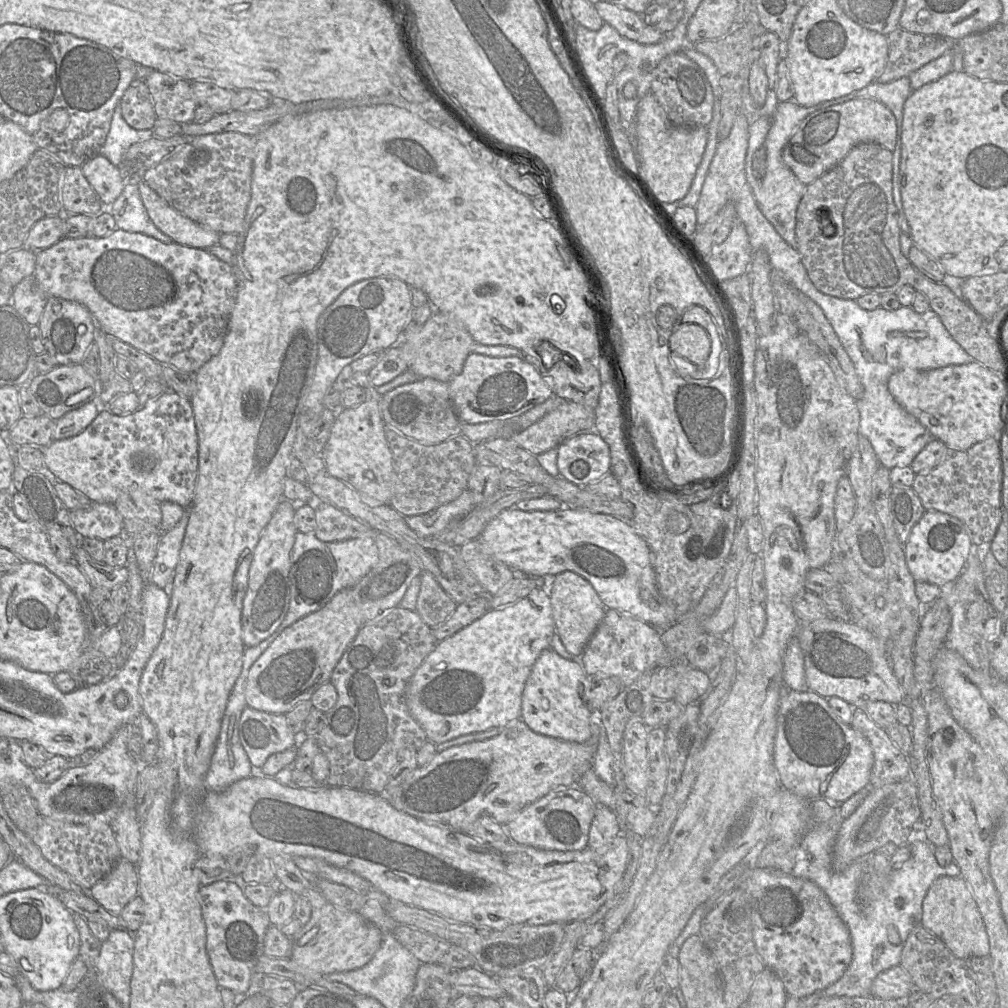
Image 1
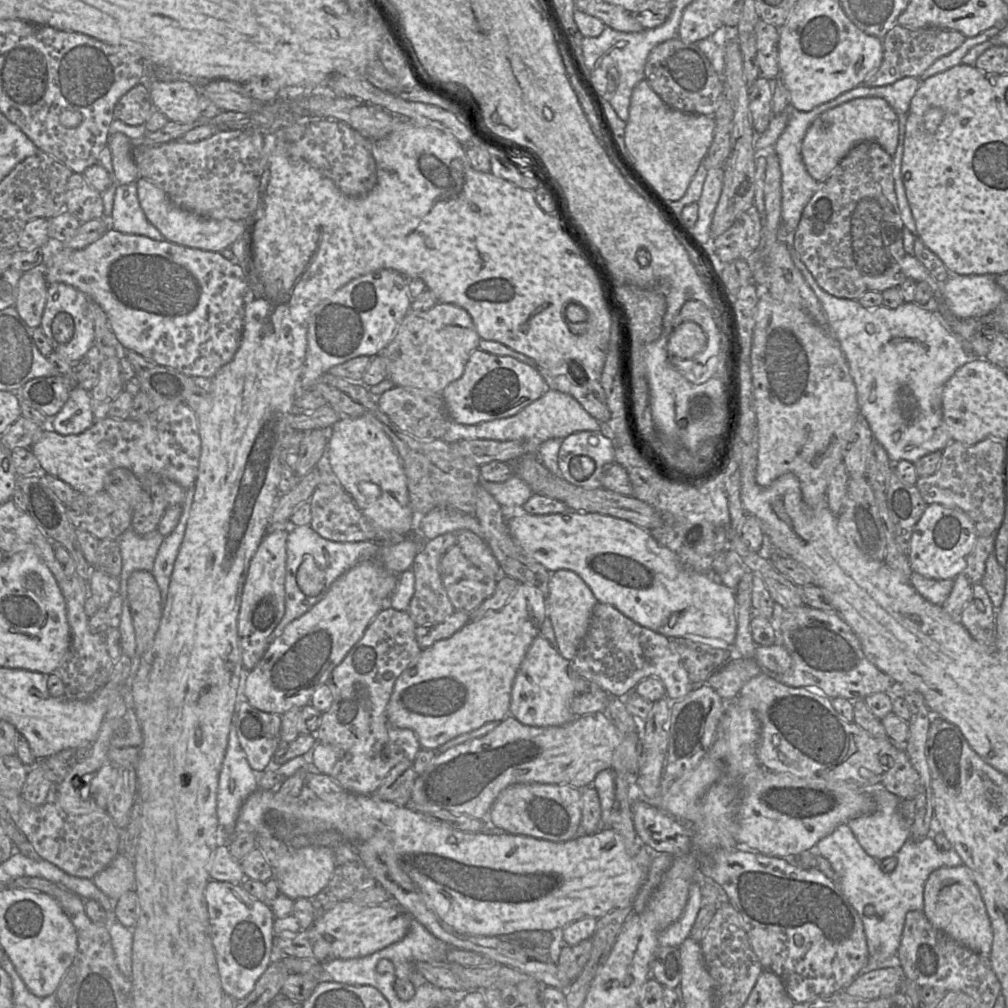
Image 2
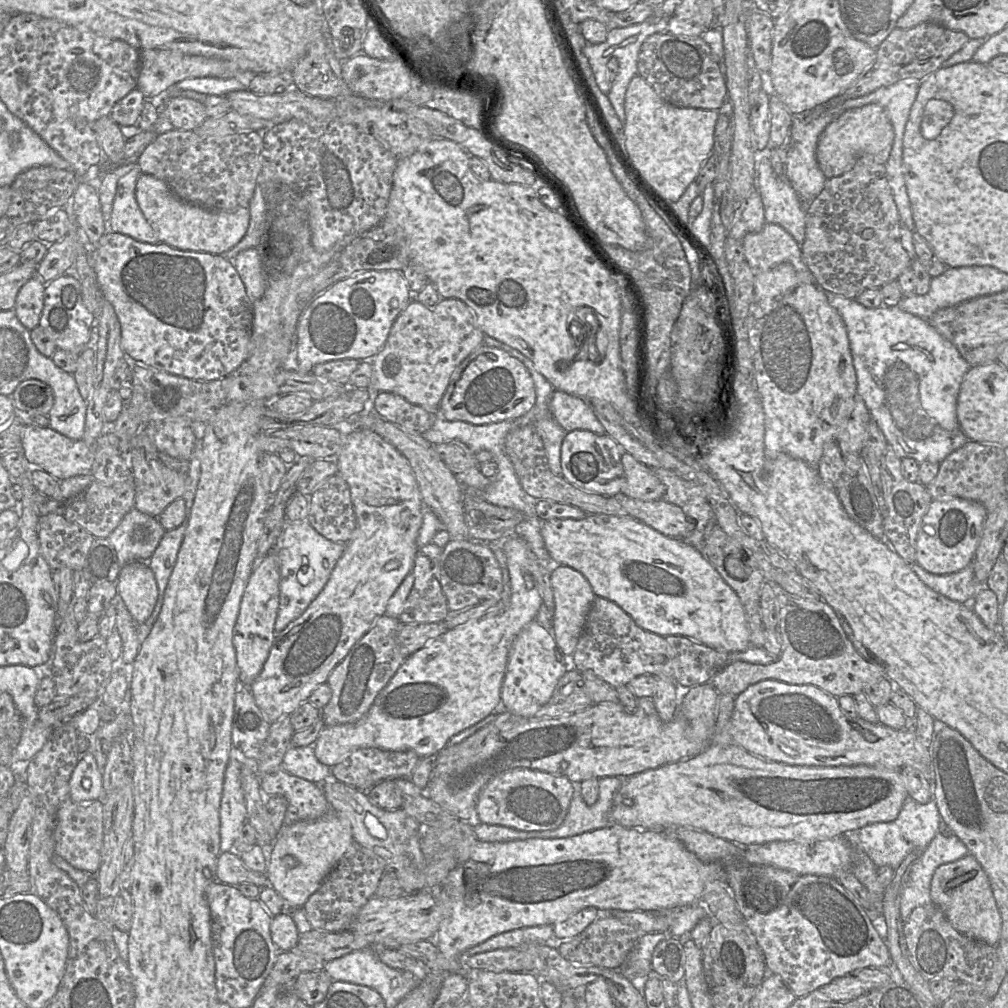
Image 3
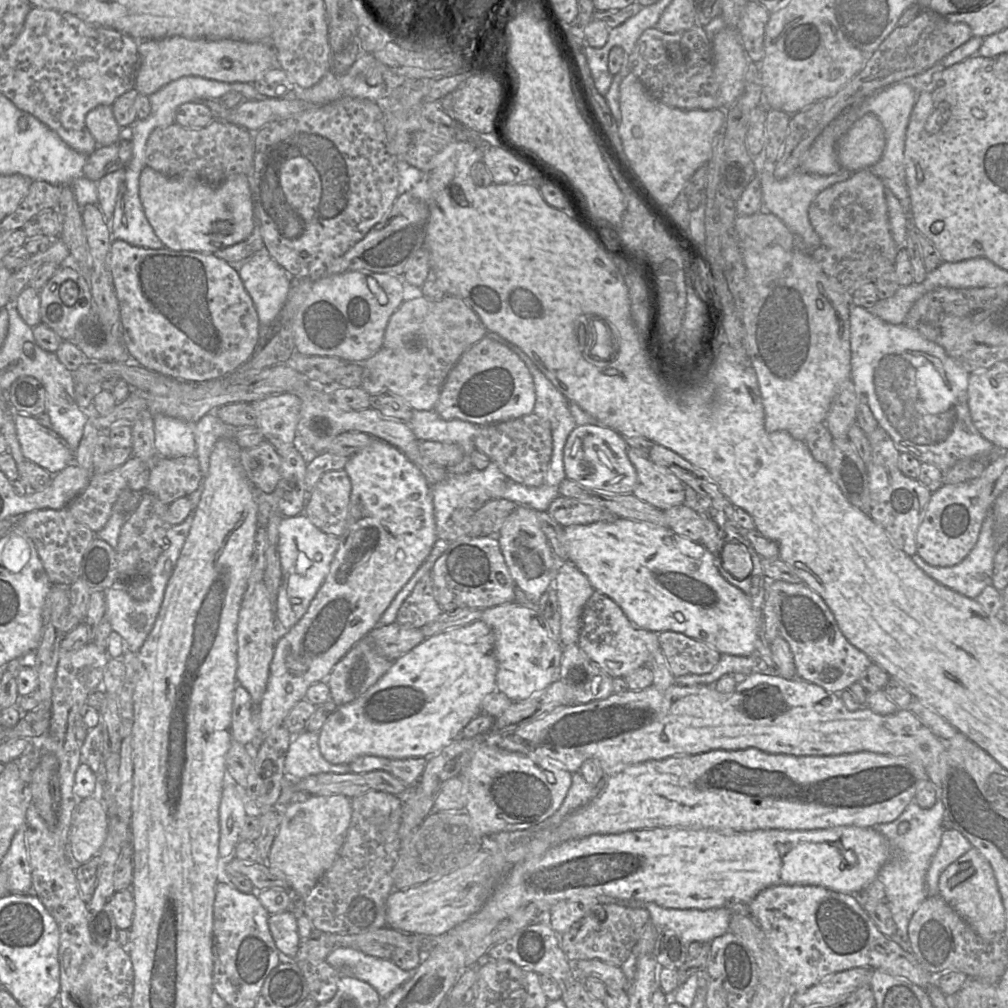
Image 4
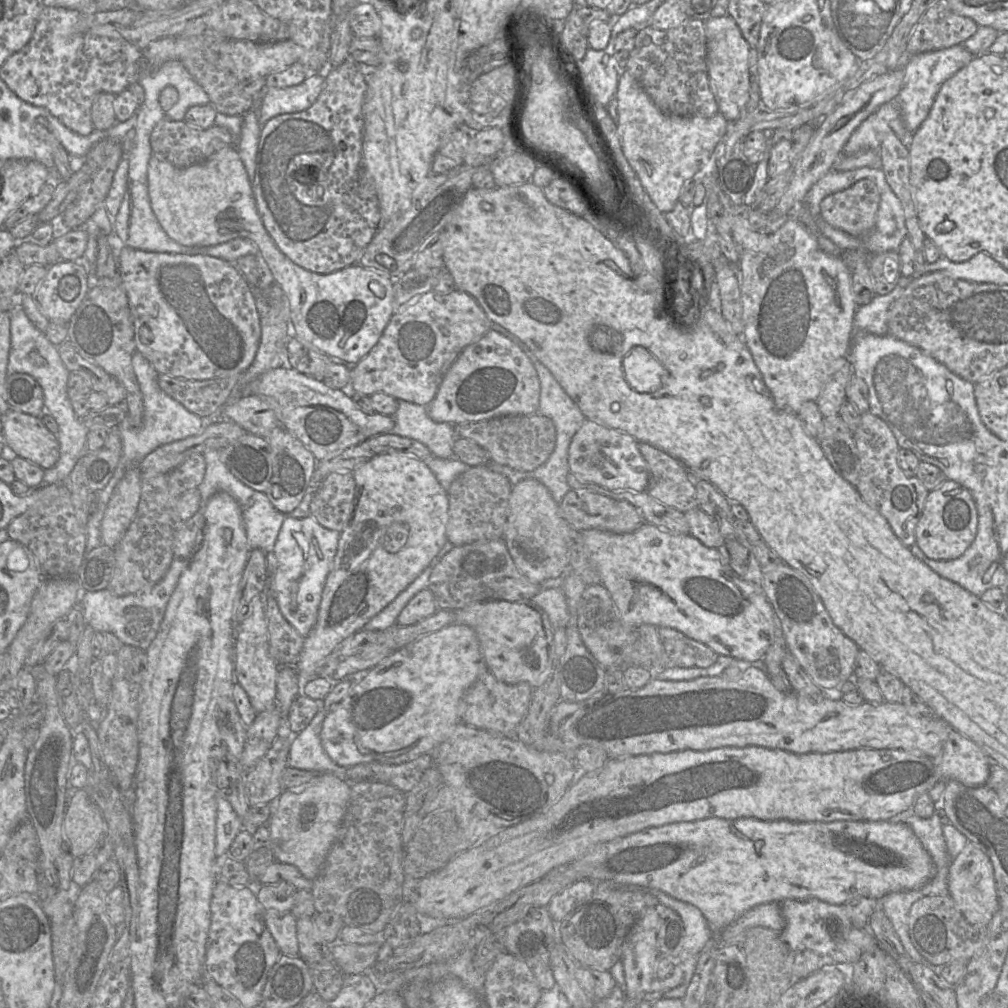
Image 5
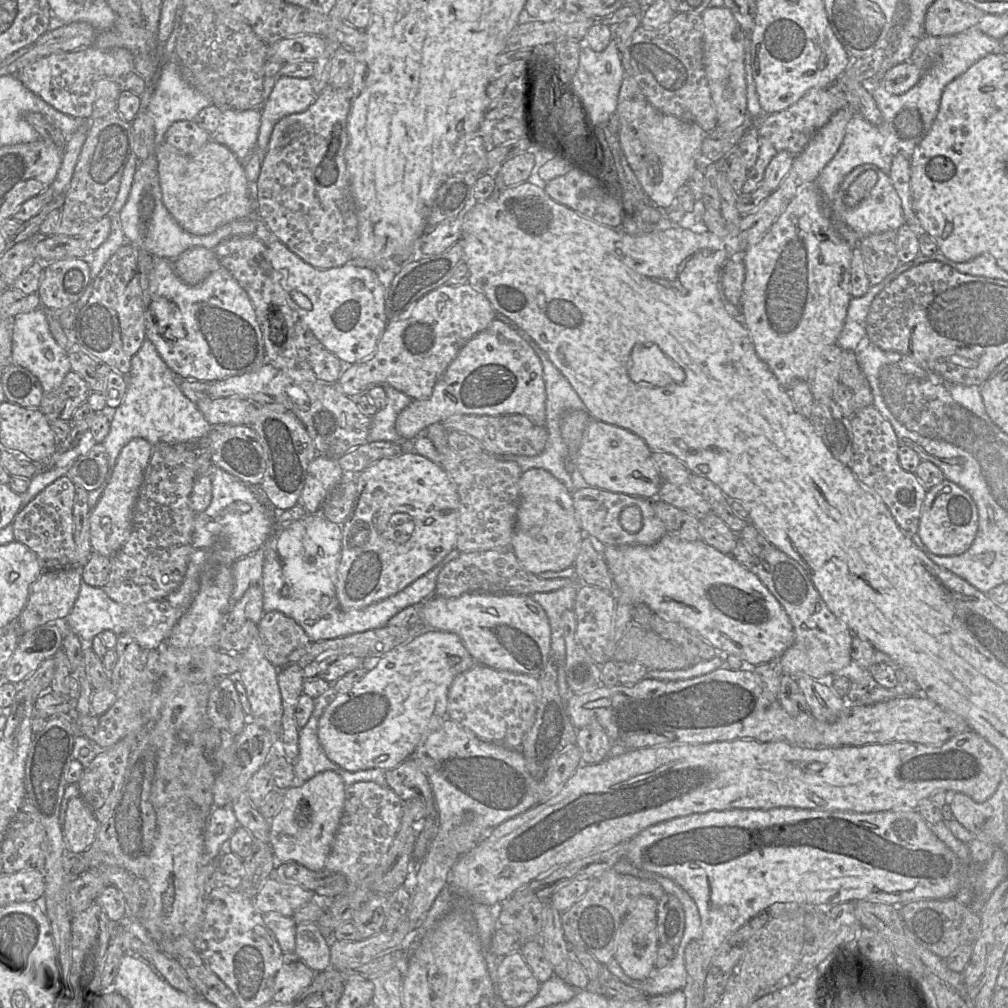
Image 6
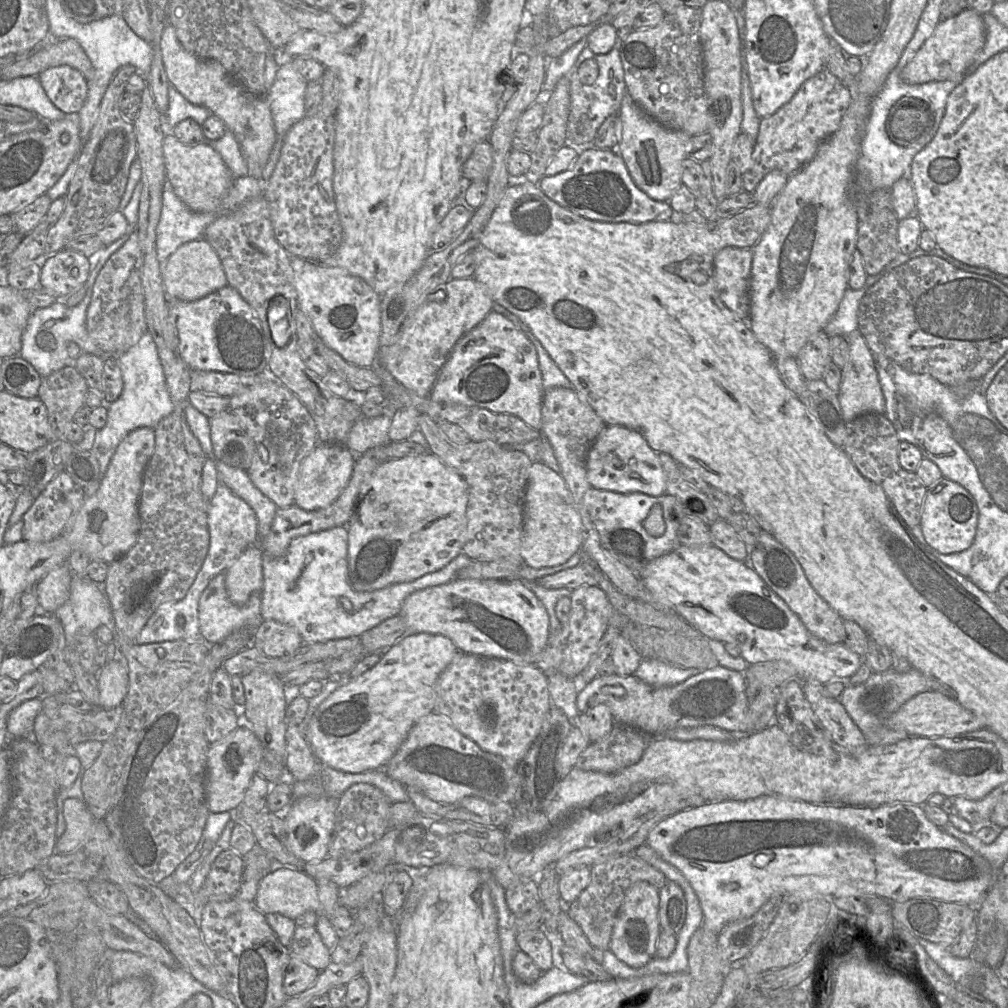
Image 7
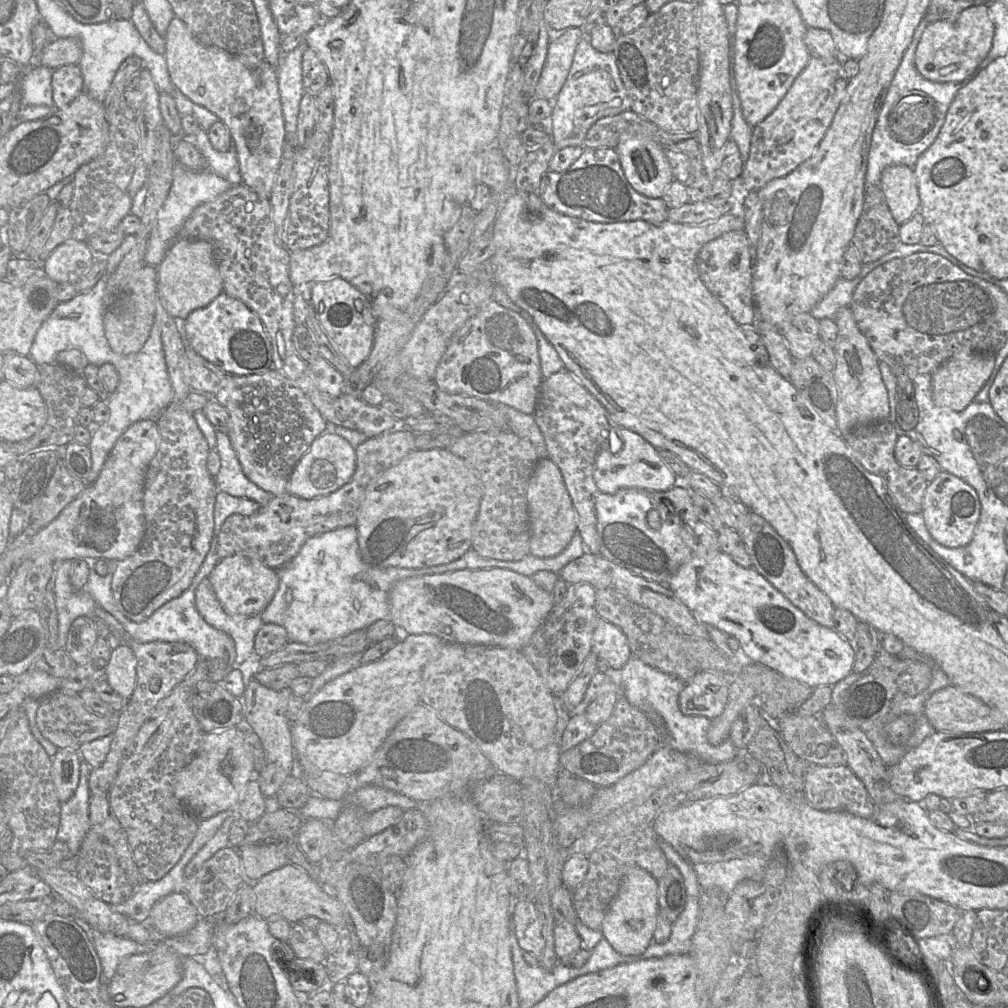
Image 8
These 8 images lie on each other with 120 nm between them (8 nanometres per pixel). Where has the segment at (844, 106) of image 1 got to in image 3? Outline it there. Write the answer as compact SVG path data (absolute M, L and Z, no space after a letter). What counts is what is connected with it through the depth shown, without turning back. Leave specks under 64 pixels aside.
M867 104L849 109L829 123L821 133L816 148L816 159L827 179L851 170L863 155L871 155L878 163L885 164L889 159L894 137L892 122L882 106Z

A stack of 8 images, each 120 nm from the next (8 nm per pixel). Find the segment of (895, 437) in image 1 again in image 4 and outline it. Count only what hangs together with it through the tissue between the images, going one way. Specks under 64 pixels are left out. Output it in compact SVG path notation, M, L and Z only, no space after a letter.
M852 303L849 309L849 321L851 379L857 393L867 397L875 419L890 435L900 453L909 453L921 464L931 464L940 471L945 471L966 457L987 456L989 464L1004 452L995 448L974 426L968 405L970 373L948 356L943 348L905 324L889 324L870 310Z

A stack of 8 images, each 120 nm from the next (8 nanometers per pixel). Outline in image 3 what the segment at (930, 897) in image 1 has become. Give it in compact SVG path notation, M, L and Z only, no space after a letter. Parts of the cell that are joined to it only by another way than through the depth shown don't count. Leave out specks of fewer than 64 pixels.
M971 854L936 868L930 885L931 902L937 906L960 933L996 946L1001 932L1001 915L989 879L980 863Z

